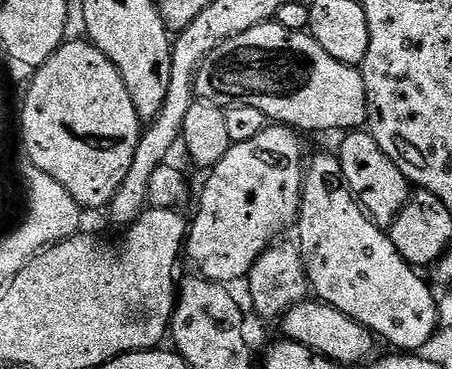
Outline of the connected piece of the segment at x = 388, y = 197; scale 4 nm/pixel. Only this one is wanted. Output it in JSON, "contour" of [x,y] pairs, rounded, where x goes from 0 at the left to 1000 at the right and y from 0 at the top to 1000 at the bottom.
{"contour":[[[770,358],[759,366],[748,404],[752,472],[761,480],[761,501],[788,534],[788,547],[812,575],[823,604],[843,618],[863,618],[903,550],[907,496],[903,480],[836,401],[836,390],[814,358]]]}

